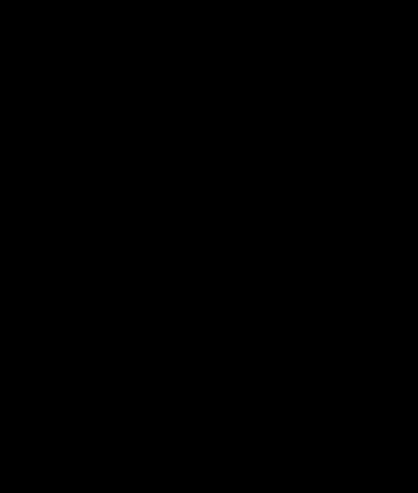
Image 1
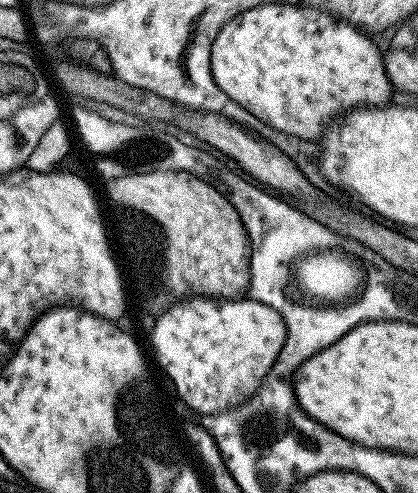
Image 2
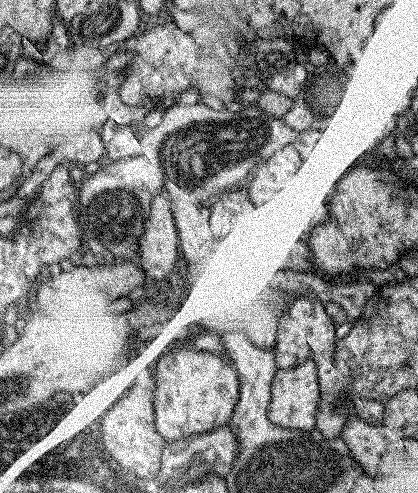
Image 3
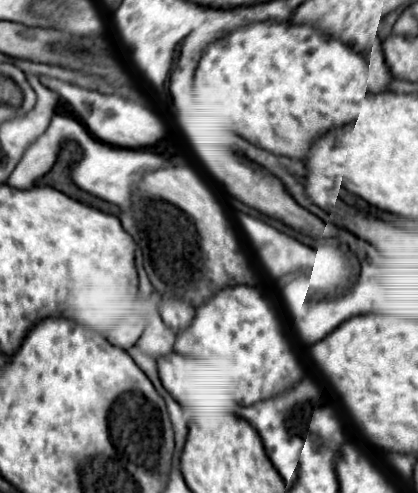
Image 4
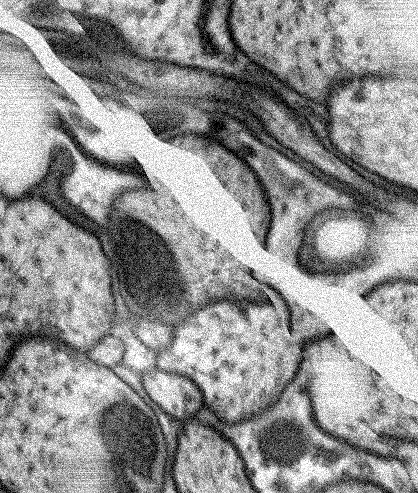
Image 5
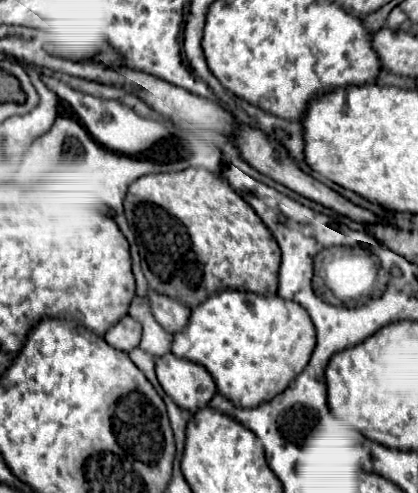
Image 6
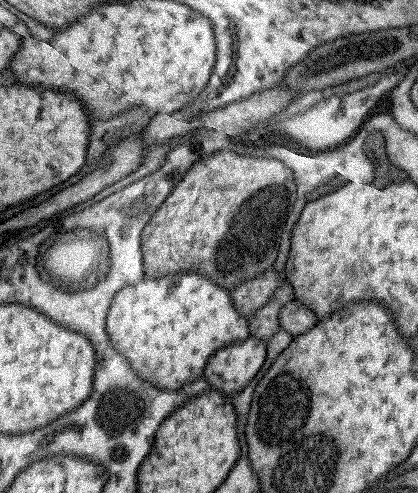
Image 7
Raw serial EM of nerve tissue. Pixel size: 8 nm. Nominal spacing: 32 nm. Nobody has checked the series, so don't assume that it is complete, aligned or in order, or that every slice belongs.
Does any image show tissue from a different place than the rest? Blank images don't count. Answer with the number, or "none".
3

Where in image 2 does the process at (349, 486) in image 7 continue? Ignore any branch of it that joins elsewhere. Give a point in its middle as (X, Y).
(78, 410)

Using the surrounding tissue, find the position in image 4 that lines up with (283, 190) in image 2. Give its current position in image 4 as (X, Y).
(271, 213)

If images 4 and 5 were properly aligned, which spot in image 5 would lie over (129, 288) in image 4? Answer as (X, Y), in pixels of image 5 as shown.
(108, 313)

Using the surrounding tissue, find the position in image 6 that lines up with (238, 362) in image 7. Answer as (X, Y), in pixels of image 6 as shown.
(180, 377)

